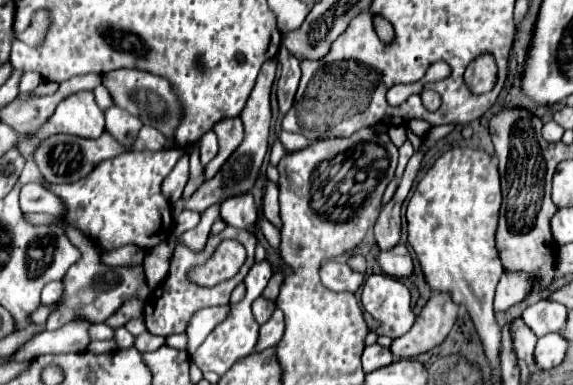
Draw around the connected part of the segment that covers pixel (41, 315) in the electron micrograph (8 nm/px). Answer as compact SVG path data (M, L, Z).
M51 303L51 305L41 305L41 307L39 307L39 309L31 315L31 321L33 321L33 323L43 325L43 323L47 321L47 317L49 317L51 309L57 309L57 303Z

